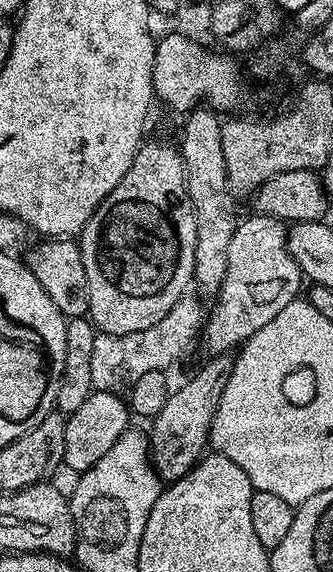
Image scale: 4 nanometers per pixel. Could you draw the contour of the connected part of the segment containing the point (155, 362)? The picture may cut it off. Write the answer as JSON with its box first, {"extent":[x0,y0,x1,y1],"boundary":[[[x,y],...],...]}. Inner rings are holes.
{"extent":[91,296,203,394],"boundary":[[[192,296],[179,299],[175,308],[151,328],[143,332],[131,332],[127,336],[111,336],[98,333],[94,340],[91,357],[91,380],[93,390],[106,390],[112,394],[127,392],[139,380],[139,376],[156,370],[168,371],[172,362],[177,362],[185,354],[185,349],[193,342],[193,337],[203,330],[203,310]]]}

